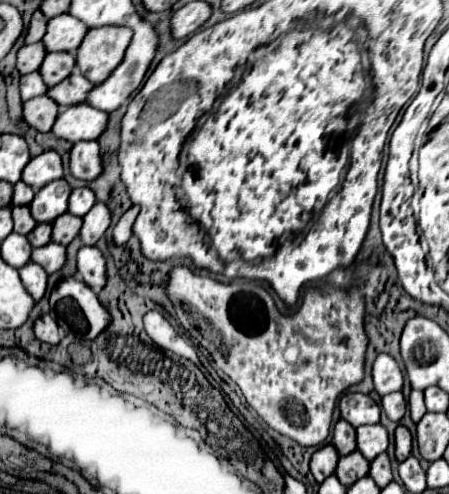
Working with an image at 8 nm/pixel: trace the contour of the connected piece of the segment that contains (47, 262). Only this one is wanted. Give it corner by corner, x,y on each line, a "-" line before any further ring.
50,243
42,249
34,249
32,251
32,261
42,265
46,269
46,273
52,275
66,265
66,247
58,245
58,243

